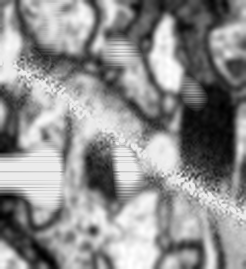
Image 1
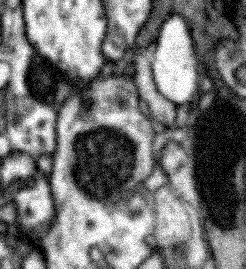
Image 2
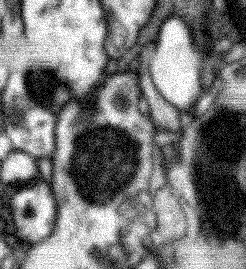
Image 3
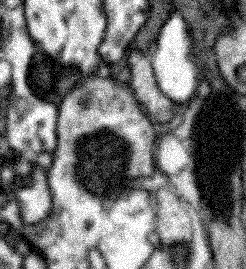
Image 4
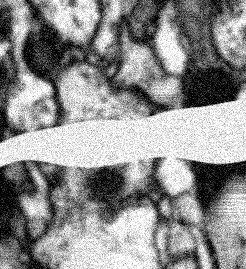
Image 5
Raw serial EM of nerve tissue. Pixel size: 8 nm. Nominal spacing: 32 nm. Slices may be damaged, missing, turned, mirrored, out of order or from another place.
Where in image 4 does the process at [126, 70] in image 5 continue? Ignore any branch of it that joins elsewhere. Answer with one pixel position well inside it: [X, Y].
[142, 78]

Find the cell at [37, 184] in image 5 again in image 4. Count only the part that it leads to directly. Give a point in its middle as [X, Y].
[35, 201]

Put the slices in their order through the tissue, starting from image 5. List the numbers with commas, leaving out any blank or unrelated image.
5, 1, 4, 2, 3

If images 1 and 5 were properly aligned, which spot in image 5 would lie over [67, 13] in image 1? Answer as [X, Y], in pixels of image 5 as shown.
[73, 8]

